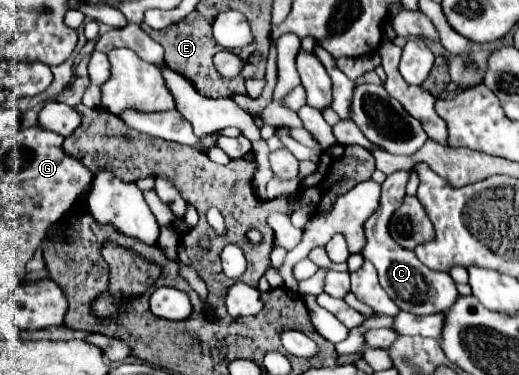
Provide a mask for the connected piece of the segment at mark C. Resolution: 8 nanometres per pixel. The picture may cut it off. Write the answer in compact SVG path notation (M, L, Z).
M398 170L390 176L386 176L386 180L382 182L382 198L380 198L380 206L378 210L370 216L370 220L366 222L366 246L362 250L364 258L370 260L380 276L380 284L382 288L388 292L388 296L406 312L424 316L424 314L436 314L436 312L446 312L456 300L458 300L458 290L456 290L456 282L452 280L450 274L446 272L434 272L428 266L424 266L414 250L402 248L398 246L398 242L394 242L394 238L390 236L388 224L392 214L402 206L404 196L406 196L406 184L408 184L410 172L408 170Z

